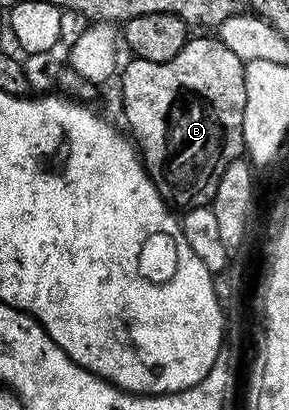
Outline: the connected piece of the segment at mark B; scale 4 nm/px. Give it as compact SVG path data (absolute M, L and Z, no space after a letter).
M199 35L196 41L195 38L188 40L181 55L169 63L149 63L138 59L132 62L123 73L123 109L135 132L134 140L141 150L151 180L159 188L164 201L175 207L180 205L183 211L210 206L218 195L219 181L228 166L245 149L243 105L247 101L247 65L233 55L223 41L211 35Z

